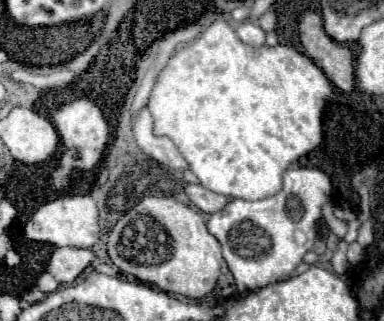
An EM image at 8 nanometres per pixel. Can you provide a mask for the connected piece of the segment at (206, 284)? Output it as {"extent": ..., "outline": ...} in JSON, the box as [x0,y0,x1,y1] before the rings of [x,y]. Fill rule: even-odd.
{"extent":[108,196,220,298],"outline":[[[150,196],[124,214],[110,232],[108,256],[122,272],[188,298],[202,298],[220,280],[220,242],[208,232],[202,214],[170,196]]]}

